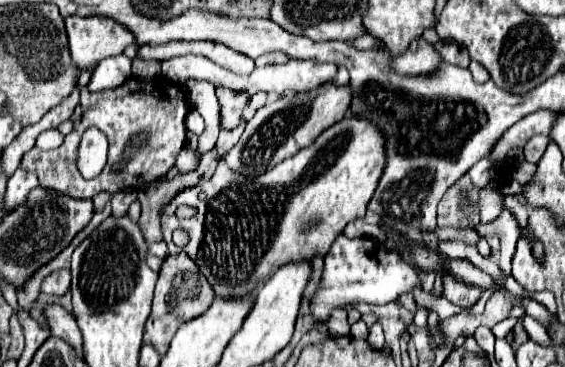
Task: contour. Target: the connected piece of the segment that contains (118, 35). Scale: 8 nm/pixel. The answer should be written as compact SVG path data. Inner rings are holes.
M66 17L66 33L68 33L68 47L72 63L78 71L86 71L96 67L102 59L110 55L122 53L128 45L134 43L134 35L122 27L120 23L108 19L108 17Z

